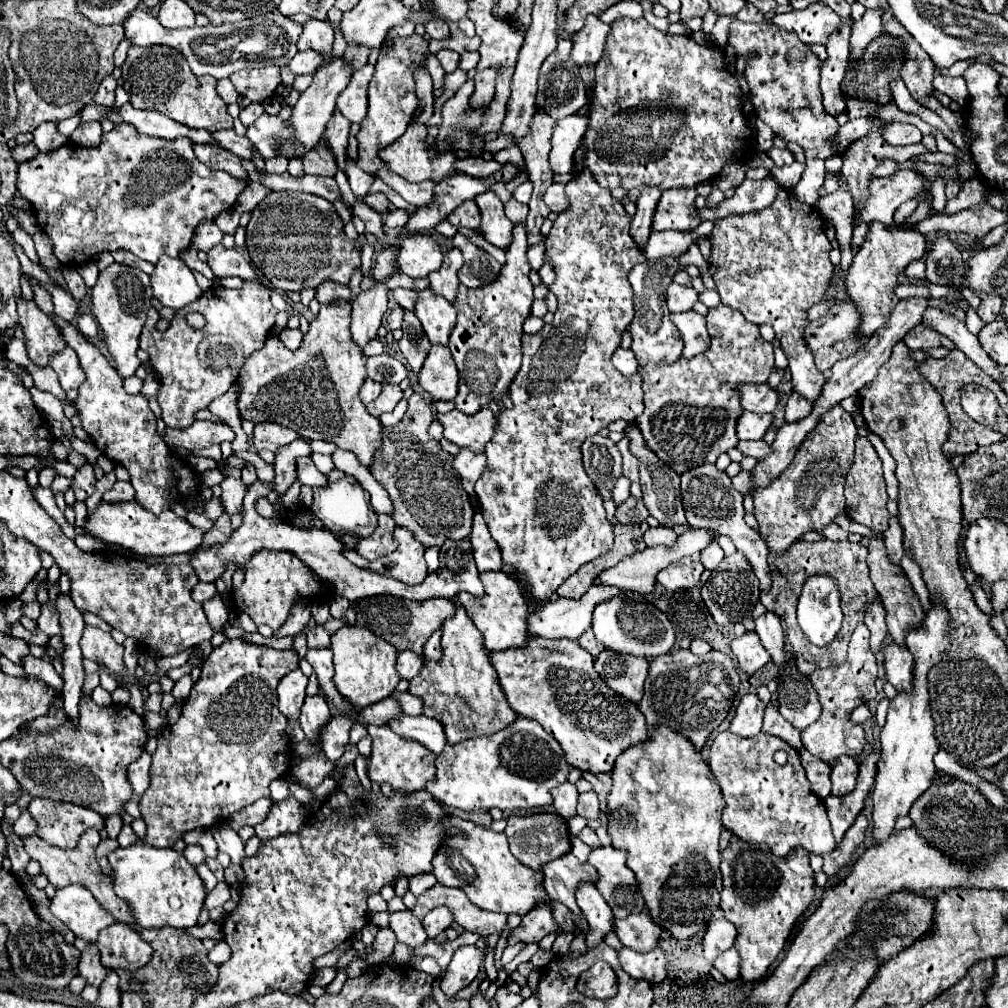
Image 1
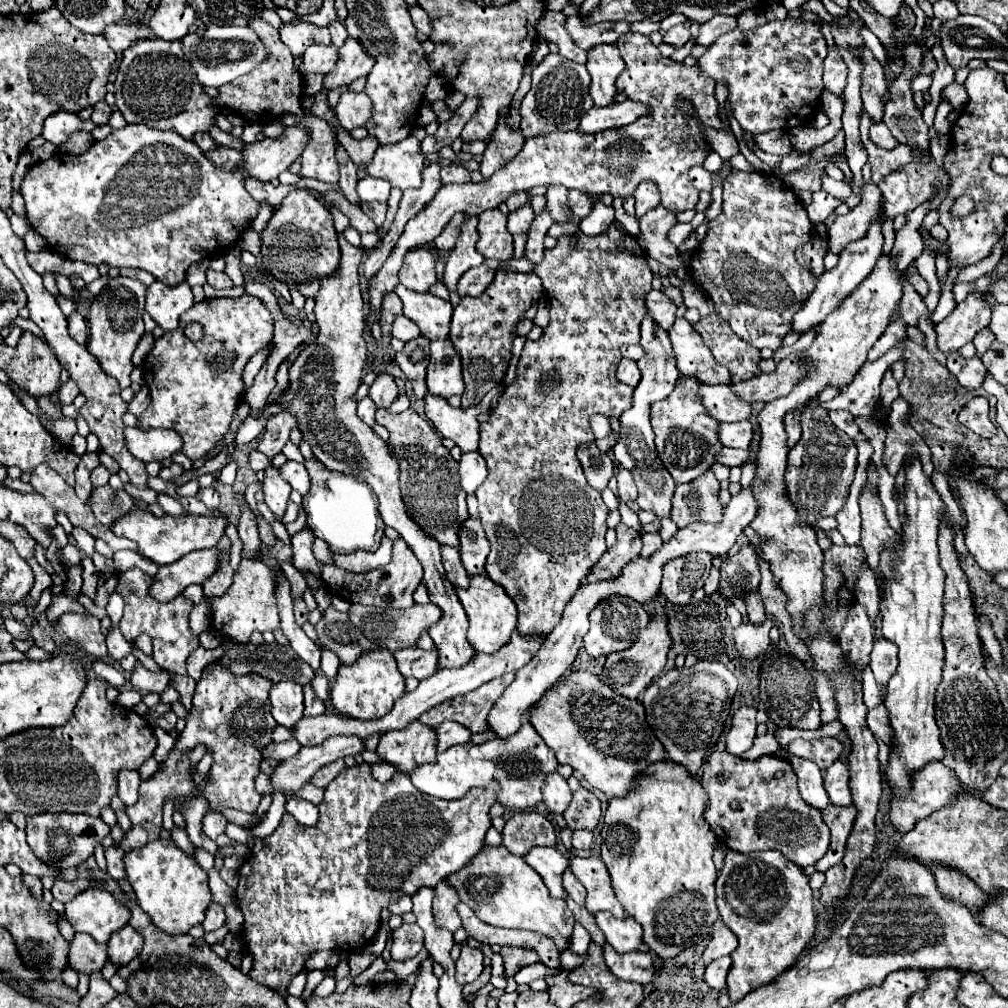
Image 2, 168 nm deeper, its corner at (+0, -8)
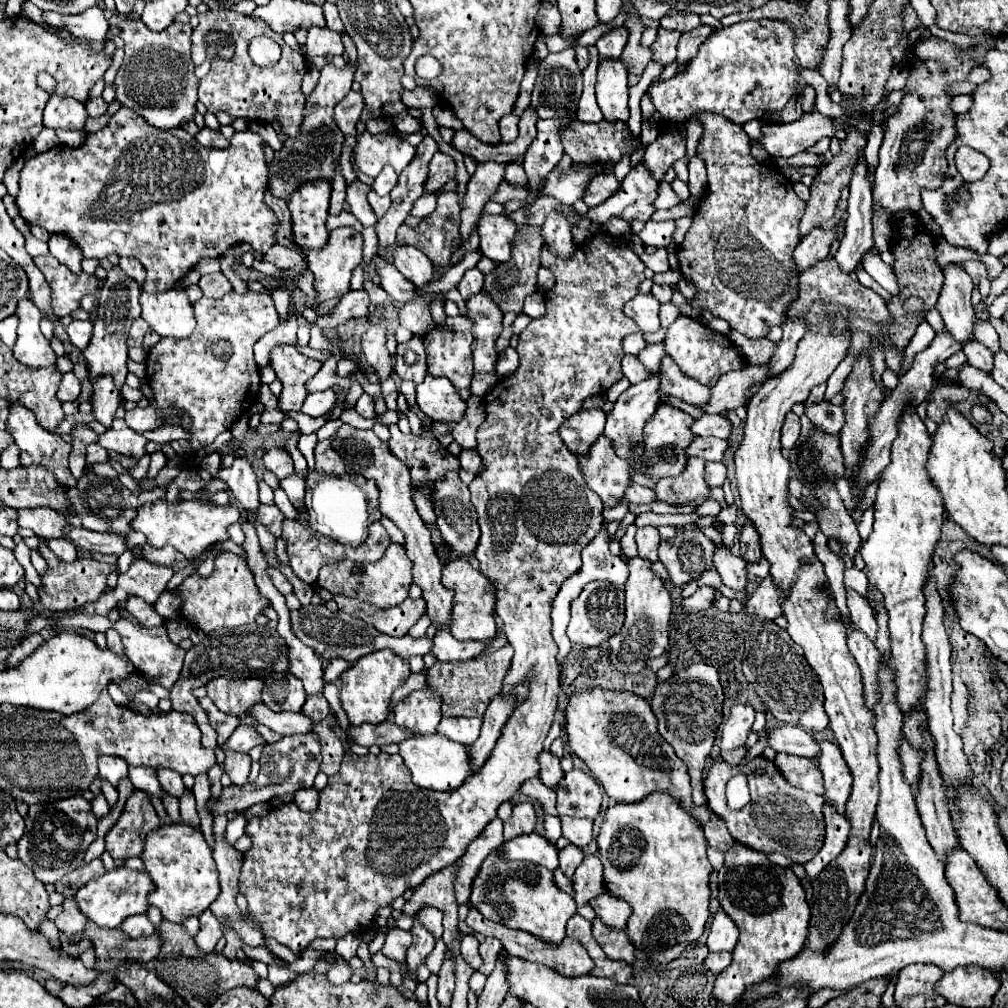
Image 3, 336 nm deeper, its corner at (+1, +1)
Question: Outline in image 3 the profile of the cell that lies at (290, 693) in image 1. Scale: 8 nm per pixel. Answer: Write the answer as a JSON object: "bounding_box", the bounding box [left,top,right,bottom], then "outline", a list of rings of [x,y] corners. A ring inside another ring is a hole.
{"bounding_box":[262,673,304,711],"outline":[[[272,673],[264,679],[262,703],[272,711],[300,711],[304,701],[304,687],[292,673]]]}

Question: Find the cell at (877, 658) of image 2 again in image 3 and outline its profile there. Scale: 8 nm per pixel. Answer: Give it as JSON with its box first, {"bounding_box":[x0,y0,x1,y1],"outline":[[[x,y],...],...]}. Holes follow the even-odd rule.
{"bounding_box":[848,591,878,641],"outline":[[[848,591],[848,607],[852,611],[852,621],[854,621],[856,629],[864,631],[864,635],[870,641],[876,641],[878,623],[876,623],[876,617],[874,617],[874,609],[868,605],[868,601],[864,597],[860,597],[858,593]]]}

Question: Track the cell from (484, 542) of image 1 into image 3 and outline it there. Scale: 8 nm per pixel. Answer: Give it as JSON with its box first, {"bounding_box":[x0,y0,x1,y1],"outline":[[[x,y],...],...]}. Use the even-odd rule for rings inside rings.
{"bounding_box":[434,473,480,557],"outline":[[[448,473],[448,481],[440,481],[436,487],[434,497],[434,511],[438,515],[438,529],[442,537],[452,545],[454,553],[460,557],[468,557],[476,551],[476,545],[480,541],[480,527],[478,527],[478,517],[476,509],[470,503],[470,491],[468,485],[464,485],[458,477],[458,473]]]}

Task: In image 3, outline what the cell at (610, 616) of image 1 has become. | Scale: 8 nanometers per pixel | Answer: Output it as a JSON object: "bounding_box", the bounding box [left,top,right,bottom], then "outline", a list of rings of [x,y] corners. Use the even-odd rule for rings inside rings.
{"bounding_box":[568,581,624,647],"outline":[[[592,581],[588,583],[580,597],[572,601],[572,617],[568,623],[568,637],[574,645],[584,647],[600,647],[612,635],[616,635],[624,625],[624,593],[618,591],[608,581]]]}

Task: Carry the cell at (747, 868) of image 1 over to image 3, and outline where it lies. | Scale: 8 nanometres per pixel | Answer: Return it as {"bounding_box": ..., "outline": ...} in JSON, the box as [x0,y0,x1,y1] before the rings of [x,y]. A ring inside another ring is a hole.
{"bounding_box":[714,843,810,1005],"outline":[[[734,843],[726,853],[724,867],[718,871],[718,901],[722,909],[740,929],[740,939],[732,951],[732,963],[718,975],[714,997],[724,1005],[732,1005],[744,985],[764,981],[780,961],[794,957],[808,937],[810,905],[806,891],[792,869],[768,861],[766,853]]]}

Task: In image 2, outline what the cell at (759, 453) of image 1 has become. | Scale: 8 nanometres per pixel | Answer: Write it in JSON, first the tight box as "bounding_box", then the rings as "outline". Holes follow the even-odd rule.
{"bounding_box":[715,448,749,468],"outline":[[[723,448],[723,450],[719,450],[719,454],[717,454],[715,462],[721,462],[721,464],[725,464],[725,466],[733,468],[733,466],[741,466],[741,464],[747,460],[747,456],[749,456],[749,452],[747,452],[747,450]]]}

